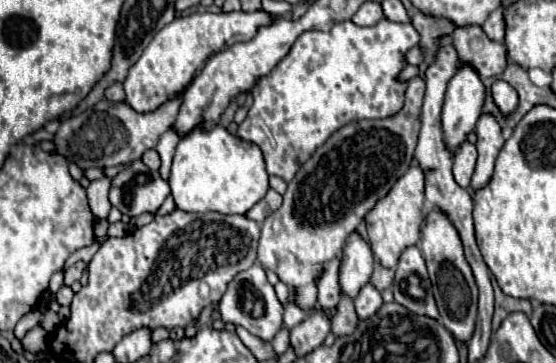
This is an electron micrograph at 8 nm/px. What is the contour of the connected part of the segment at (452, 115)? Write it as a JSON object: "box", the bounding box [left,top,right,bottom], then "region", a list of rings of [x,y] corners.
{"box":[441,65,485,153],"region":[[[469,65],[457,69],[455,77],[447,85],[441,115],[443,141],[451,153],[455,153],[467,141],[467,135],[475,129],[483,99],[485,87],[479,75]]]}

